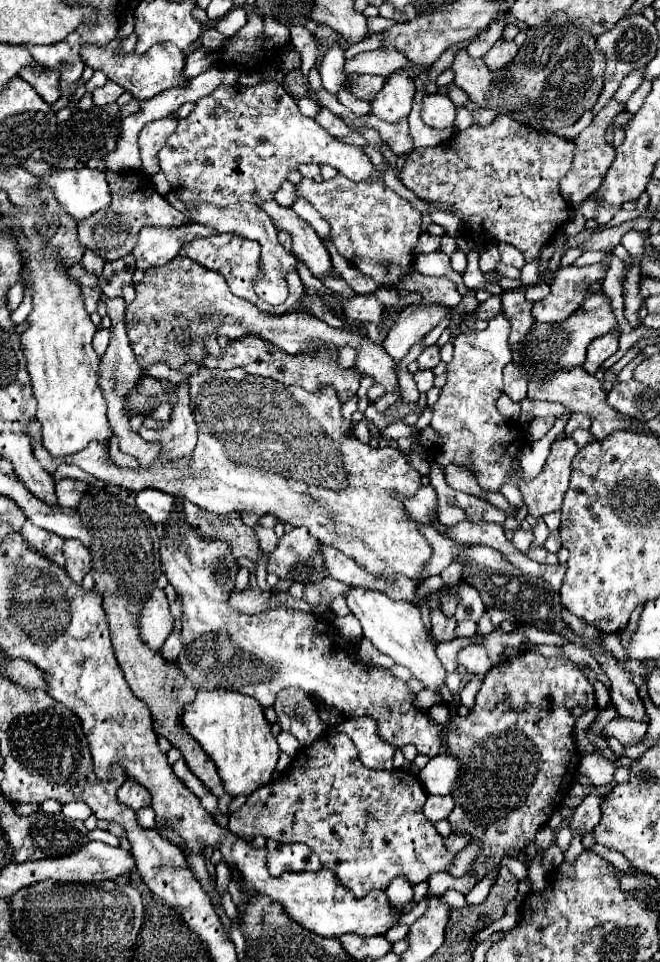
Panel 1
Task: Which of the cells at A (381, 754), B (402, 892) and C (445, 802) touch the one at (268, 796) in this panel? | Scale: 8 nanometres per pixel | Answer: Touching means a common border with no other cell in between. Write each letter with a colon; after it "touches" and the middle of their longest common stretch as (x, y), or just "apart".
A: touches (357, 751)
B: touches (400, 876)
C: touches (423, 811)

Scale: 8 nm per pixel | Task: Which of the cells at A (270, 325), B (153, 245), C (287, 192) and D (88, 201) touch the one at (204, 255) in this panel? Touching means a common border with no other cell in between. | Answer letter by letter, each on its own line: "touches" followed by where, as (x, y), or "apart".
A: touches (231, 290)
B: touches (196, 238)
C: apart
D: apart

